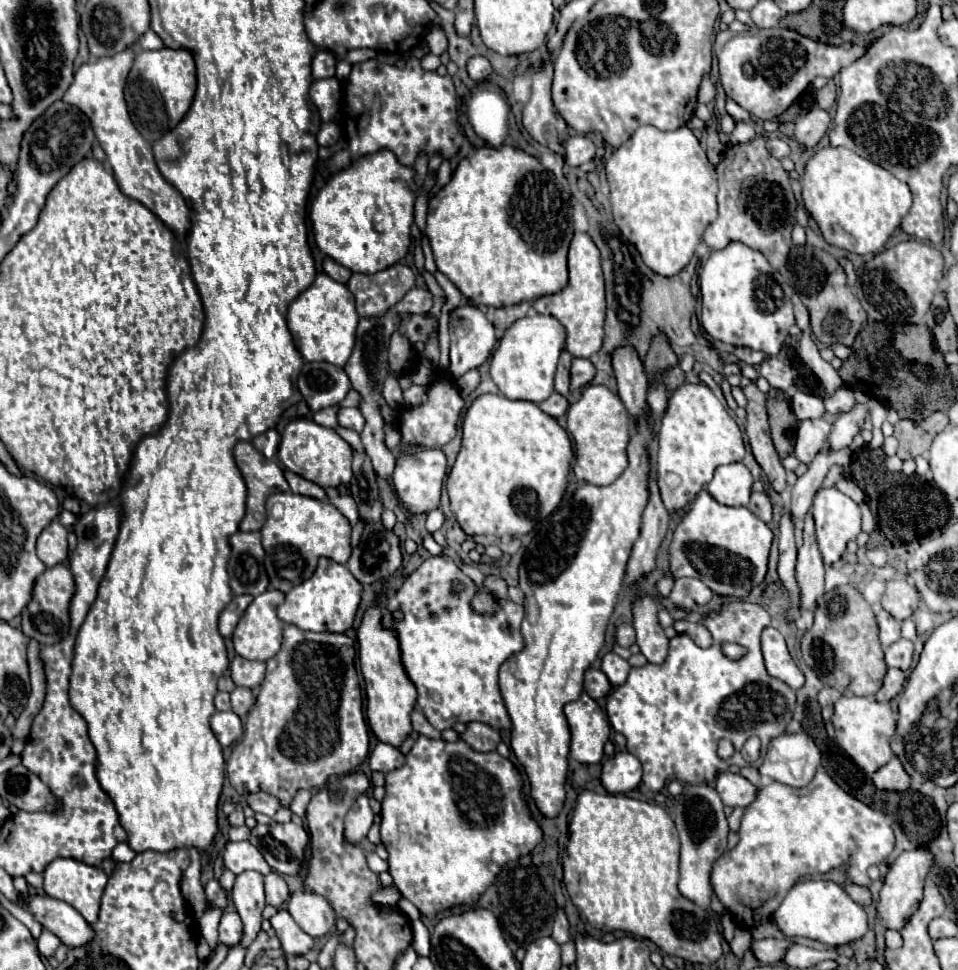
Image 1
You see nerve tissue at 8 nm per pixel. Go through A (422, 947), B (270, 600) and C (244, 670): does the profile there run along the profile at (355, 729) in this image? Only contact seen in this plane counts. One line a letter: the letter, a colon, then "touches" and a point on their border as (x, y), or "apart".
A: apart
B: touches (280, 646)
C: touches (264, 676)

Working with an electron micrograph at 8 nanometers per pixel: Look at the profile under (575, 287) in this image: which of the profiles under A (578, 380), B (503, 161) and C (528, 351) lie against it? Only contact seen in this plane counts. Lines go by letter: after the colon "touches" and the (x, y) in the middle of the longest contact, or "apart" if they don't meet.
A: touches (583, 357)
B: touches (568, 273)
C: touches (557, 320)

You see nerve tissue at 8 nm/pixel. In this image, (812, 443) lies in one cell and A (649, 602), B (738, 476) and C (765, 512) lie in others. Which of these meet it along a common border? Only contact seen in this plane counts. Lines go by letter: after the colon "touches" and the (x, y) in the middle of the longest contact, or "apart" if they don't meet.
A: apart
B: apart
C: apart

